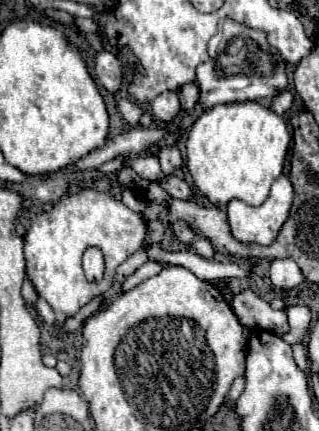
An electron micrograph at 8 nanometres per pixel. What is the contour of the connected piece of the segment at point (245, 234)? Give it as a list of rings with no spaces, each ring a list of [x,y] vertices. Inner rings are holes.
[[[280,175],[272,189],[270,189],[270,195],[268,199],[258,205],[258,207],[252,207],[252,205],[246,205],[244,201],[238,201],[238,199],[232,199],[228,203],[228,221],[230,221],[230,229],[232,229],[232,235],[242,241],[242,243],[258,243],[258,245],[270,245],[274,241],[274,237],[278,235],[280,227],[284,225],[286,217],[288,217],[288,211],[290,211],[290,205],[292,205],[292,197],[294,197],[294,187],[288,179],[288,175]]]

